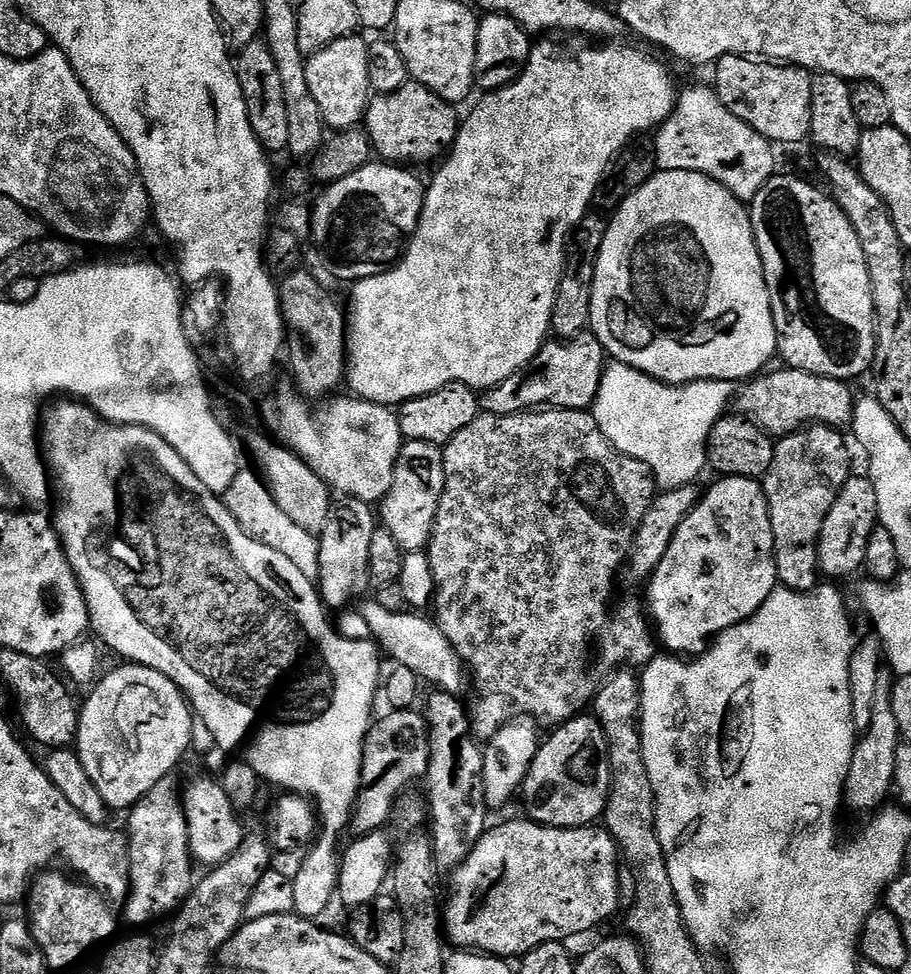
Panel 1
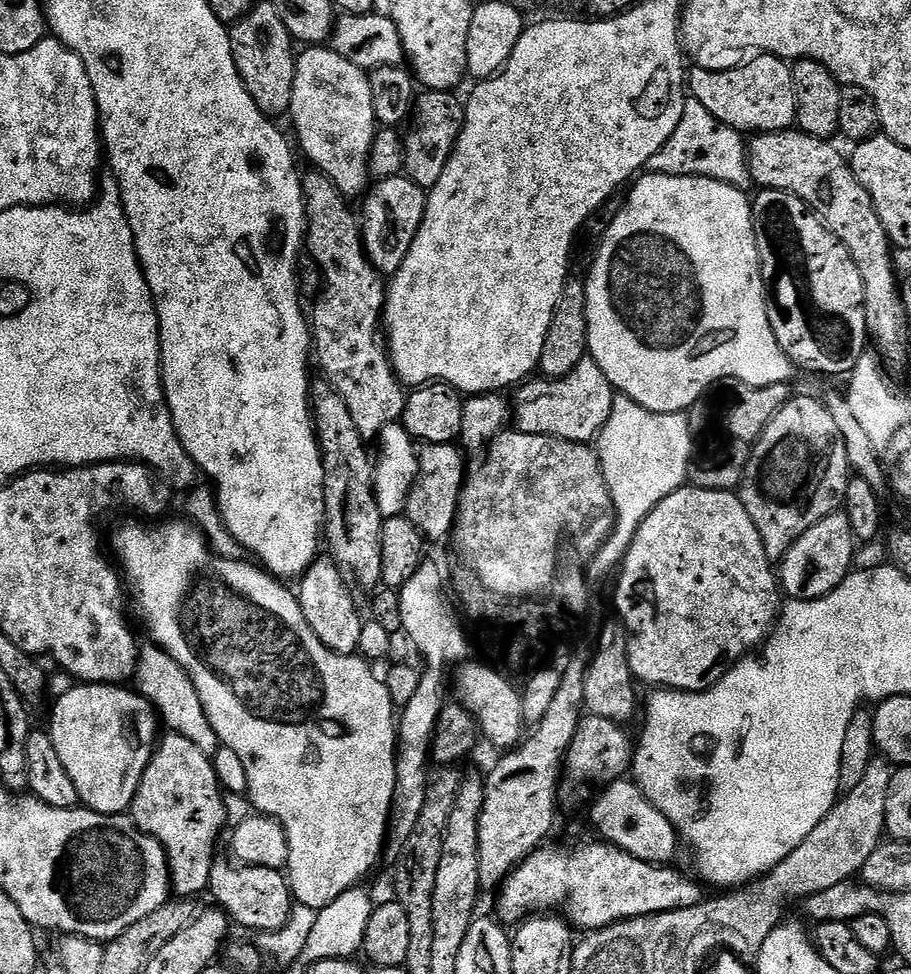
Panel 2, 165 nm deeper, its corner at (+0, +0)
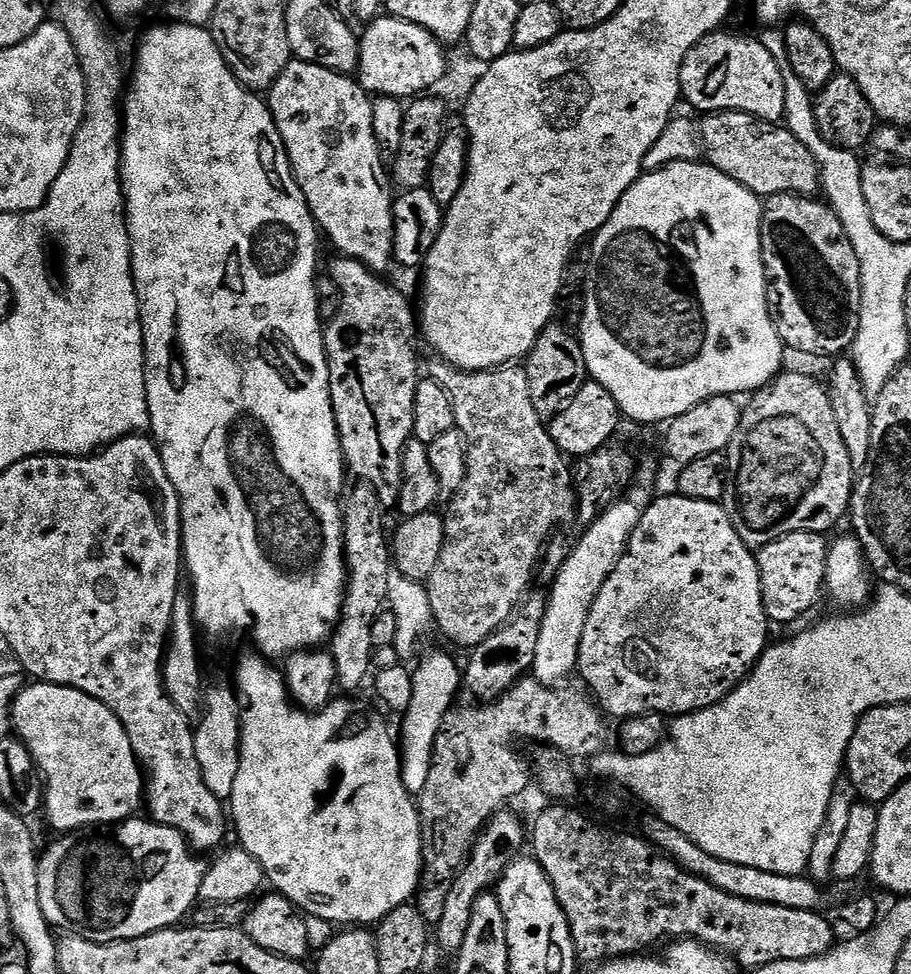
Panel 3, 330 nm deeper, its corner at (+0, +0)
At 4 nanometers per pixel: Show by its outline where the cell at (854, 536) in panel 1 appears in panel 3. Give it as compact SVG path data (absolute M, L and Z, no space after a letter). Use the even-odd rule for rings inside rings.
M795 532L786 534L774 542L764 545L755 553L756 565L760 571L760 593L764 595L764 609L769 621L776 624L792 624L799 616L804 616L816 604L820 592L825 591L824 575L828 561L829 541L818 532Z

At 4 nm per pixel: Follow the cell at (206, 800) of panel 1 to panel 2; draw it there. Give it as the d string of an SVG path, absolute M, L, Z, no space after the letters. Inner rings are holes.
M217 859L210 870L208 892L217 900L213 901L227 912L233 925L241 924L242 927L249 928L252 934L282 930L294 909L294 897L287 875L274 868L232 868L233 861L228 860Z

